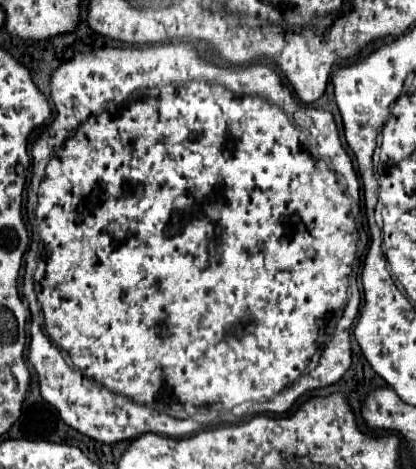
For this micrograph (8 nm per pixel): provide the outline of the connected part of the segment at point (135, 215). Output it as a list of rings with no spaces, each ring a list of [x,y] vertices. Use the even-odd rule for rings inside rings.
[[[185,42],[185,44],[159,44],[159,46],[145,46],[145,48],[103,48],[103,50],[95,50],[95,52],[85,52],[85,54],[77,54],[75,58],[71,58],[69,62],[61,64],[55,72],[53,72],[53,78],[51,78],[51,98],[53,98],[53,104],[55,104],[55,110],[57,110],[57,116],[55,120],[45,128],[45,132],[39,134],[39,138],[35,140],[33,144],[33,186],[41,180],[39,184],[39,190],[37,190],[37,196],[39,196],[39,202],[37,200],[27,200],[27,212],[35,212],[37,216],[37,222],[39,222],[39,236],[41,236],[41,256],[39,260],[35,262],[35,254],[33,250],[29,250],[27,258],[25,258],[25,278],[23,278],[23,296],[29,300],[29,308],[33,312],[33,322],[31,322],[31,346],[29,346],[29,362],[33,364],[35,372],[37,372],[37,378],[39,378],[39,390],[41,390],[41,396],[59,410],[61,418],[75,430],[79,430],[81,434],[87,434],[89,438],[93,440],[99,440],[99,442],[105,442],[105,444],[115,444],[115,442],[121,442],[121,440],[133,440],[145,432],[153,432],[153,434],[163,434],[163,436],[171,436],[171,438],[183,438],[183,436],[189,436],[193,432],[199,430],[199,424],[195,424],[193,420],[181,420],[185,416],[189,418],[199,418],[199,416],[211,416],[215,418],[217,414],[221,412],[229,412],[233,410],[235,406],[243,404],[243,402],[249,402],[249,400],[267,400],[263,402],[263,412],[273,412],[273,414],[285,414],[293,402],[309,392],[309,390],[317,390],[317,388],[325,388],[333,382],[337,382],[345,370],[351,366],[351,346],[349,346],[349,328],[352,327],[353,321],[359,312],[359,304],[361,304],[361,293],[357,286],[355,277],[350,280],[351,294],[349,294],[349,300],[347,300],[347,290],[349,290],[349,276],[353,272],[353,264],[355,264],[355,258],[357,258],[357,230],[353,216],[351,216],[351,200],[353,200],[353,208],[359,212],[359,180],[357,180],[357,174],[353,170],[353,164],[351,158],[347,156],[345,148],[341,146],[339,142],[339,136],[337,136],[337,128],[335,128],[335,120],[331,116],[331,112],[325,112],[325,110],[313,110],[313,108],[307,108],[299,102],[295,102],[291,90],[285,86],[283,78],[281,78],[279,71],[276,67],[266,64],[264,62],[253,62],[251,66],[227,66],[226,64],[217,65],[207,62],[207,58],[203,58],[199,52],[195,52],[195,48]],[[65,350],[69,356],[71,356],[71,362],[77,370],[81,370],[87,378],[95,380],[97,384],[105,386],[105,388],[99,388],[95,382],[87,380],[81,372],[77,372],[73,366],[69,366],[65,360],[63,360],[63,354],[59,352]],[[319,352],[319,364],[315,366],[315,370],[311,370],[307,376],[305,374],[305,368],[311,364],[313,356]]]

